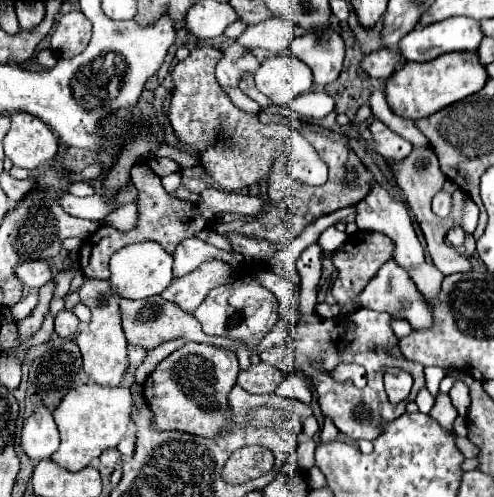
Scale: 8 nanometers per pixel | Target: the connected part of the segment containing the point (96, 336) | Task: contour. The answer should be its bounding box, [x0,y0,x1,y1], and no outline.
[76,279,128,387]

